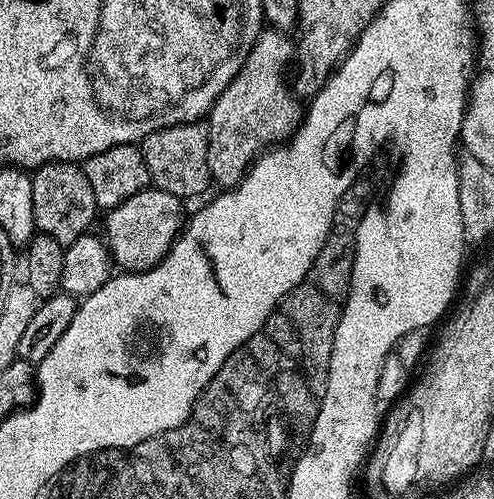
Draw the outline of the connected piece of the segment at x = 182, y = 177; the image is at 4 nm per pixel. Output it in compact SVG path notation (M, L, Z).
M184 122L180 126L171 126L150 132L143 142L139 143L142 160L146 160L146 168L150 168L151 185L162 192L170 192L181 200L196 198L208 182L213 181L208 167L208 123Z

